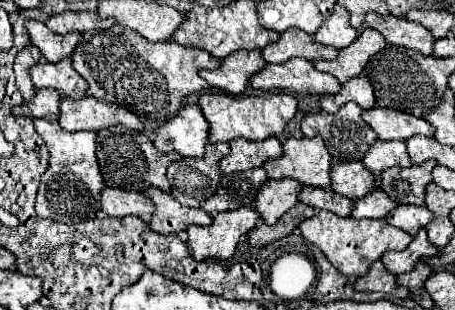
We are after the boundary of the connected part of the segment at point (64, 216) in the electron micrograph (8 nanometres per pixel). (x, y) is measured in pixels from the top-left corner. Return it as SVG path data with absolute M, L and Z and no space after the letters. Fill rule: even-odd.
M32 120L36 132L42 136L50 150L50 166L42 176L36 214L56 222L78 222L80 218L92 218L100 210L100 192L104 180L96 162L96 134L94 132L66 132L54 120Z

